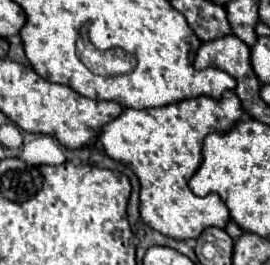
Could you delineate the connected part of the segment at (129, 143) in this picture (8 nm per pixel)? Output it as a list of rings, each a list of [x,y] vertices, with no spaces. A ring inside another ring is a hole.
[[[224,92],[222,100],[200,96],[160,108],[126,108],[102,128],[100,142],[104,144],[106,154],[128,164],[140,180],[140,216],[150,228],[176,240],[188,240],[198,238],[208,226],[226,226],[230,212],[220,196],[196,196],[188,188],[188,180],[202,164],[204,138],[212,132],[230,132],[240,116],[240,98],[234,92]]]

